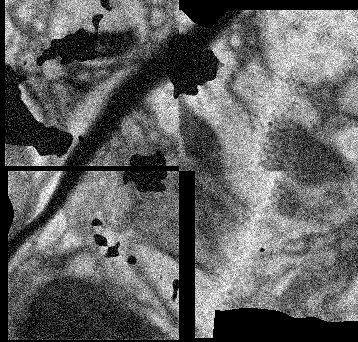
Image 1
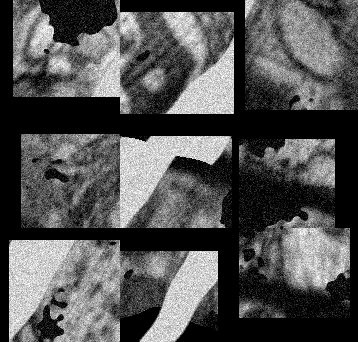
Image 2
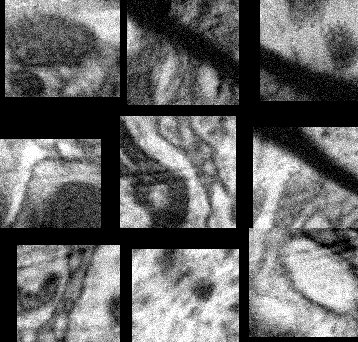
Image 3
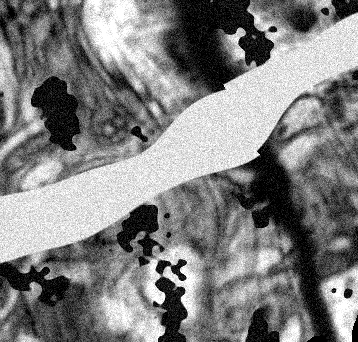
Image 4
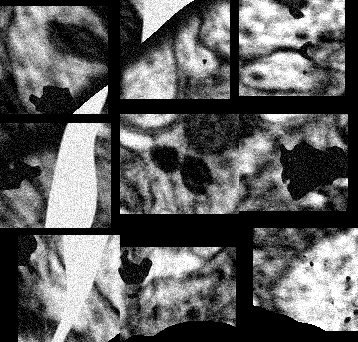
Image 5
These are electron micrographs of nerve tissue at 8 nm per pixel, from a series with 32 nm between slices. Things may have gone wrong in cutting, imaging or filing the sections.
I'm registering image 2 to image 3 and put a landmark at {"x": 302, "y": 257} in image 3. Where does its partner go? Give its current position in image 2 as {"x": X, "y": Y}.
{"x": 291, "y": 15}

